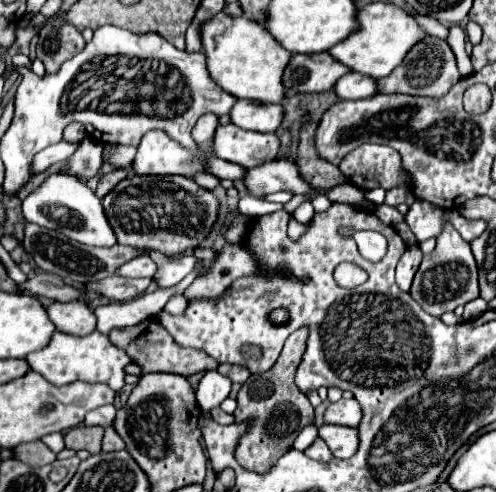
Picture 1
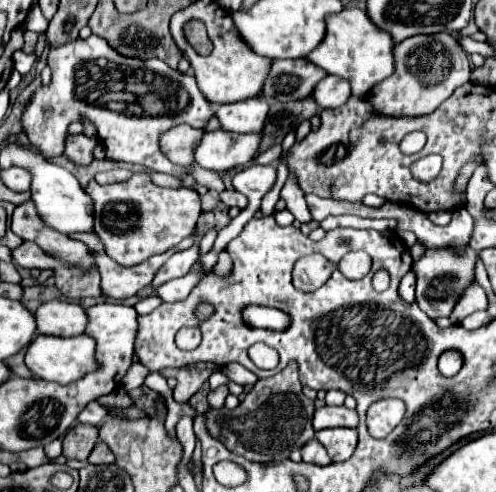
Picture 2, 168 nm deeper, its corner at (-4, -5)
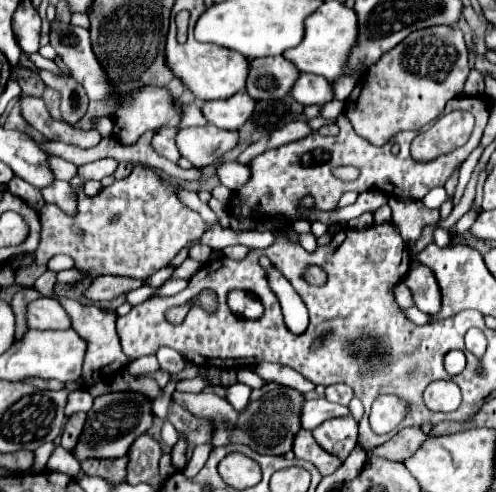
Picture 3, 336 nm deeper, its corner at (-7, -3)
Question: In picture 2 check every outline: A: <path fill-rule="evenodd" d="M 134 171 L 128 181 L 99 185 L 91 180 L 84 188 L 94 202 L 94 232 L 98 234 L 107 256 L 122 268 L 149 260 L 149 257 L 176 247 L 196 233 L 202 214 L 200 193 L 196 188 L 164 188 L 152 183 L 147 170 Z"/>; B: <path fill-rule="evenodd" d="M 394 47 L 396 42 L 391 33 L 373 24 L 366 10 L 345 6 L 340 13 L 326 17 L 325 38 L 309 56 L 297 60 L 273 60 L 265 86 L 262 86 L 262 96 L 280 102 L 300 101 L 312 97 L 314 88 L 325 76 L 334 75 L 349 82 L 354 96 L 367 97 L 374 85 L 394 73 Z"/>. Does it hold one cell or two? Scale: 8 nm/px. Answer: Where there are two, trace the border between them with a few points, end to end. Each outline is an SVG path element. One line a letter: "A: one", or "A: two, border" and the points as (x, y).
A: one
B: two, border (305, 59), (317, 64), (328, 74)

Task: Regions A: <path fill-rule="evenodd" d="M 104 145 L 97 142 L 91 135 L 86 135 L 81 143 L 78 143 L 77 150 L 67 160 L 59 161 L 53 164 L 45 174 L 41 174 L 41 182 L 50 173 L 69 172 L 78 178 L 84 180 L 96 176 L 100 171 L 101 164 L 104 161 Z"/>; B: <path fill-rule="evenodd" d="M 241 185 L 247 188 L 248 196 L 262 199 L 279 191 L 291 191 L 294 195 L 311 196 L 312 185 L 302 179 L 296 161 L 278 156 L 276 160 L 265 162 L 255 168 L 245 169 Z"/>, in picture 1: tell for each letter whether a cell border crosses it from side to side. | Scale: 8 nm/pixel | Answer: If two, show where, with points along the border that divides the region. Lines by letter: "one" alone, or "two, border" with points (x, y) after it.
A: one
B: one

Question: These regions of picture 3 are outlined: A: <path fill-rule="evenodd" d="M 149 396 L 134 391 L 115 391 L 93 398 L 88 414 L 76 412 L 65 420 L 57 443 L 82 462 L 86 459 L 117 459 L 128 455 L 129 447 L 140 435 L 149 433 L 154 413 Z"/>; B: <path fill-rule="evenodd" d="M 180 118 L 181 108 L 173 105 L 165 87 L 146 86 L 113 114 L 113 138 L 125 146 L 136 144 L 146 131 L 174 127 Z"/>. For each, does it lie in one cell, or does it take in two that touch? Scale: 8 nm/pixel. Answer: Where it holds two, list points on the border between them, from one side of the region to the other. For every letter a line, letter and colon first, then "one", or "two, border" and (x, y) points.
A: two, border (87, 414), (81, 433), (71, 451)
B: one

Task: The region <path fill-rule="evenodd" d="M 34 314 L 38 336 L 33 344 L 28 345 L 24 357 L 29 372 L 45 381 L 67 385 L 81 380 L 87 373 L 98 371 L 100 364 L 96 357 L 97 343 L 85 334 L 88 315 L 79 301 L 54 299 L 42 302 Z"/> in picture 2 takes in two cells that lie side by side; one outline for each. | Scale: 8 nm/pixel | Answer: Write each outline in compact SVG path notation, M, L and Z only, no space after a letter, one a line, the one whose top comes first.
M79 301L42 302L35 311L38 334L59 337L76 337L85 334L88 315Z
M38 334L33 344L28 346L24 364L27 365L29 372L45 381L67 385L81 380L85 374L98 371L100 368L96 357L97 343L87 334L76 335L76 337Z

